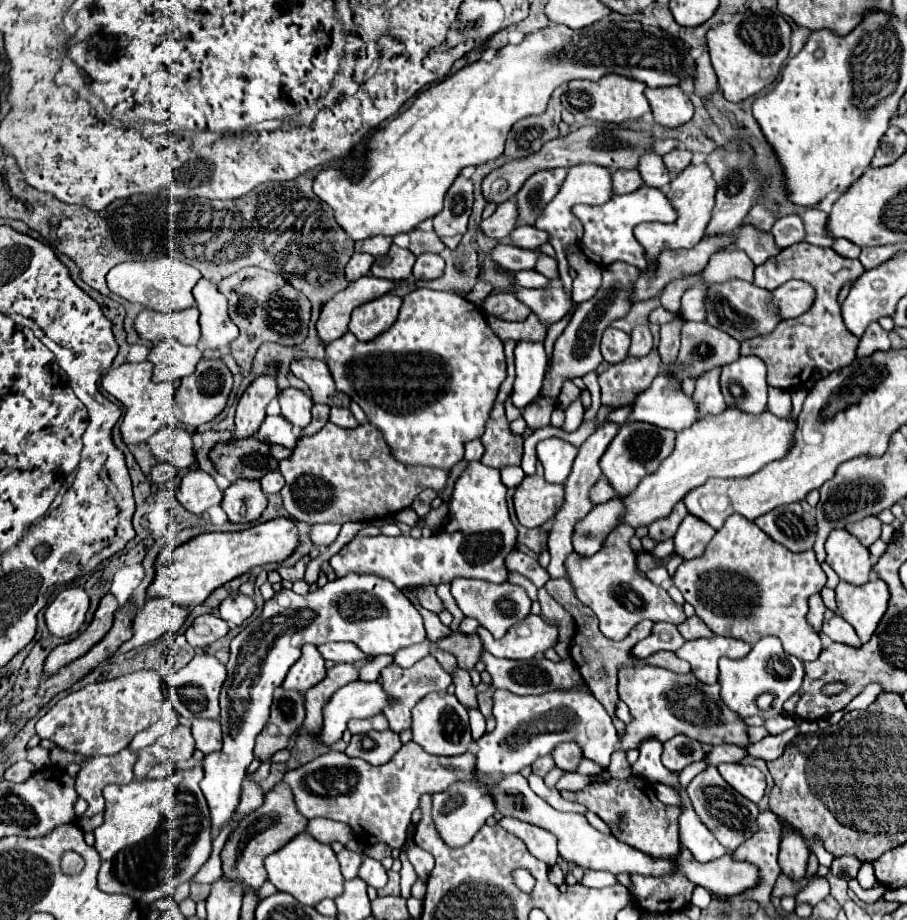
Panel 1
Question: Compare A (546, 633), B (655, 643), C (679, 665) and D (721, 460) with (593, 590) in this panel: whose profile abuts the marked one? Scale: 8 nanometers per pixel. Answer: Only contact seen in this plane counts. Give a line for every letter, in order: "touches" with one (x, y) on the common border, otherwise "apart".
A: apart
B: touches (666, 621)
C: touches (628, 634)
D: touches (628, 525)

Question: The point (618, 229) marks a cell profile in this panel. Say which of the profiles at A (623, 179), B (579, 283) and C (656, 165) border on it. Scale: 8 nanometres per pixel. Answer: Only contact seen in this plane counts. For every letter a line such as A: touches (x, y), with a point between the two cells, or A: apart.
A: touches (628, 192)
B: touches (587, 257)
C: touches (654, 187)

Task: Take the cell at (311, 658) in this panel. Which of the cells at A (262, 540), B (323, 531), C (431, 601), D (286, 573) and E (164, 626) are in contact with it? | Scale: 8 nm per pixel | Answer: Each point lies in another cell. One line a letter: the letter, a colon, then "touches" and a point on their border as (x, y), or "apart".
A: apart
B: apart
C: apart
D: apart
E: apart

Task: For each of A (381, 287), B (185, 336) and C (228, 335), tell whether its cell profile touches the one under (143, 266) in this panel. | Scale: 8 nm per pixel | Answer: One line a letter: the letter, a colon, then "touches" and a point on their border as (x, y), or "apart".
A: apart
B: touches (166, 312)
C: touches (192, 293)

